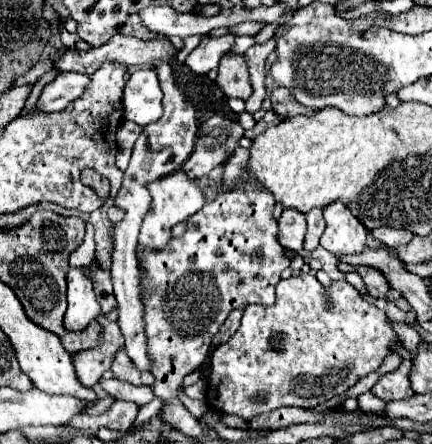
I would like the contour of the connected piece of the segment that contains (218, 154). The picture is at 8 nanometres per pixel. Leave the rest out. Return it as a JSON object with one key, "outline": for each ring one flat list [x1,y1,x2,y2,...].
{"outline":[[222,115,210,117,210,121,200,125,194,153,184,161,182,171,190,179,208,175,214,167,224,163,234,153,242,135,244,129,238,121,226,119]]}

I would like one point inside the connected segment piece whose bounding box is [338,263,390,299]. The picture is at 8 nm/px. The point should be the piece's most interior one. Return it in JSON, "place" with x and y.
{"place":[375,282]}

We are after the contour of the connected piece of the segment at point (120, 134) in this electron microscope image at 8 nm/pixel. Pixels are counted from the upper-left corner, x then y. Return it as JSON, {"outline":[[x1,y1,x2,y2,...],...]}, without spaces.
{"outline":[[124,121,124,123,122,123,122,129,118,129,116,133,119,148,132,149,132,145,134,145,136,139,138,139,138,125,134,125,134,123,130,123,130,121]]}

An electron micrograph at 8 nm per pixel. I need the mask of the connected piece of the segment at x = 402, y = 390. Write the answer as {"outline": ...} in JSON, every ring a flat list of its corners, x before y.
{"outline":[[404,359,402,365,392,371,392,373,386,373,374,387,372,387,372,393,378,395,380,399,406,399,406,397,412,397,414,391,410,387,410,379,408,379,408,373,412,369,412,361]]}

